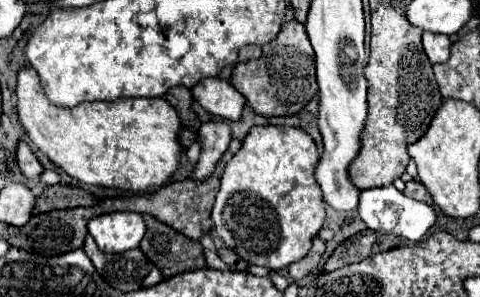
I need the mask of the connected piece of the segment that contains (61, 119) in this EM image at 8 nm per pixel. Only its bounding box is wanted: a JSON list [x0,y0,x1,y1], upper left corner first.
[17,66,183,192]

